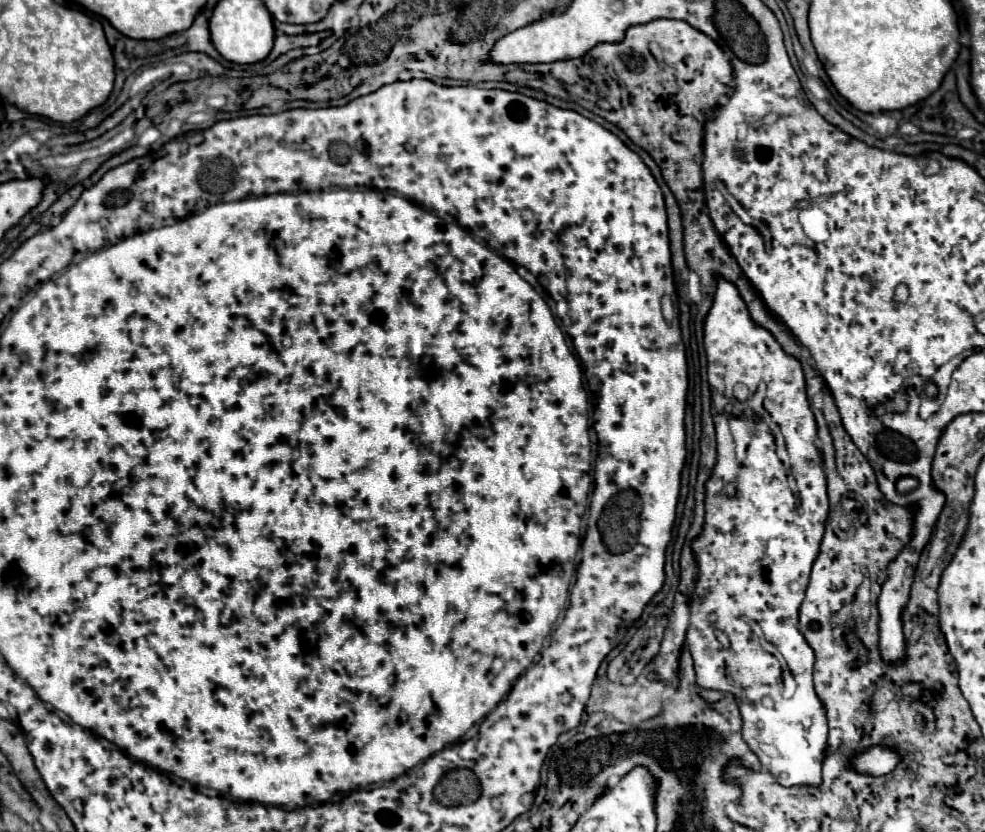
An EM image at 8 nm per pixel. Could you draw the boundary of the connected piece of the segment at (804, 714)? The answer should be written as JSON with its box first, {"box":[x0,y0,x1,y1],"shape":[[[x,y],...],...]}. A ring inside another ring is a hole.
{"box":[687,281,829,787],"shape":[[[719,281],[713,297],[713,307],[705,319],[705,351],[709,385],[726,398],[733,398],[735,383],[746,385],[751,393],[758,387],[759,380],[767,385],[763,407],[769,411],[771,419],[781,427],[781,433],[785,437],[785,445],[791,457],[791,470],[783,467],[783,463],[779,461],[775,453],[775,443],[767,425],[757,425],[753,439],[747,447],[745,461],[737,463],[735,445],[729,431],[730,416],[723,415],[729,413],[715,415],[717,465],[713,469],[711,479],[705,485],[707,513],[705,513],[703,533],[693,543],[693,551],[699,561],[699,577],[691,591],[693,609],[691,609],[691,623],[687,629],[687,645],[695,661],[697,684],[704,689],[726,691],[735,695],[735,701],[743,717],[745,743],[761,759],[761,765],[769,773],[773,773],[783,787],[803,785],[803,783],[819,785],[821,759],[823,759],[823,749],[827,745],[827,719],[823,713],[823,705],[817,699],[813,689],[813,679],[811,679],[813,661],[815,661],[813,649],[799,633],[797,613],[805,597],[811,565],[819,553],[819,541],[825,529],[829,501],[827,501],[821,455],[815,447],[815,441],[817,441],[815,417],[811,413],[811,405],[805,395],[805,375],[799,361],[795,361],[795,357],[787,357],[787,353],[783,353],[775,337],[771,337],[771,333],[767,333],[765,329],[759,329],[759,325],[755,325],[751,317],[747,317],[747,307],[743,305],[743,301],[739,301],[735,285],[731,285],[729,281]],[[711,611],[721,613],[721,617],[715,623],[709,623],[707,619],[707,613]],[[743,617],[759,623],[765,641],[769,641],[767,647],[761,647],[759,637],[751,631],[751,627],[743,621]]]}

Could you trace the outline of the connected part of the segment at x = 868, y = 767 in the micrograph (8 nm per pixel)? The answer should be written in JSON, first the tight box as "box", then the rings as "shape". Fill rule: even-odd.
{"box":[851,747,899,775],"shape":[[[875,747],[875,749],[869,749],[867,753],[861,753],[859,757],[855,757],[851,767],[855,771],[869,773],[869,775],[887,775],[895,769],[897,763],[899,763],[899,757],[895,751]]]}

